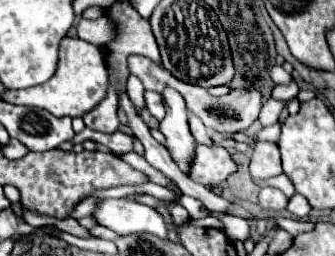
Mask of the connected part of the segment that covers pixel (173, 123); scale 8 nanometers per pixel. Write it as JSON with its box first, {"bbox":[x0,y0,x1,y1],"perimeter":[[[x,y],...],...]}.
{"bbox":[160,88,196,172],"perimeter":[[[164,88],[162,98],[166,106],[166,118],[160,122],[160,132],[166,136],[166,148],[174,162],[182,172],[188,172],[196,148],[196,140],[188,128],[188,108],[180,92],[174,88]]]}

